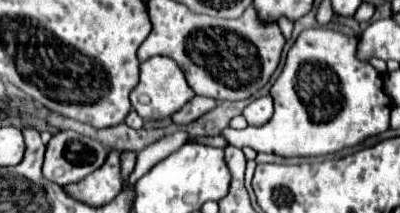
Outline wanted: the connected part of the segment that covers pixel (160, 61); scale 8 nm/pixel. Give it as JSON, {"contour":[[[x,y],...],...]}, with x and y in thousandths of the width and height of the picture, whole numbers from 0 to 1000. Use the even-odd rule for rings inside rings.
{"contour":[[[390,263],[390,272],[365,282],[365,291],[350,310],[350,385],[345,385],[345,404],[325,432],[325,479],[330,479],[330,507],[335,507],[360,563],[370,563],[370,554],[385,554],[385,545],[430,545],[430,535],[445,526],[480,451],[485,451],[485,423],[465,394],[460,338],[445,319],[445,300],[435,300],[435,282],[425,282],[425,272]],[[350,441],[370,441],[370,451],[375,451],[375,479],[370,479],[370,488],[345,479],[345,451],[350,451]]]}

